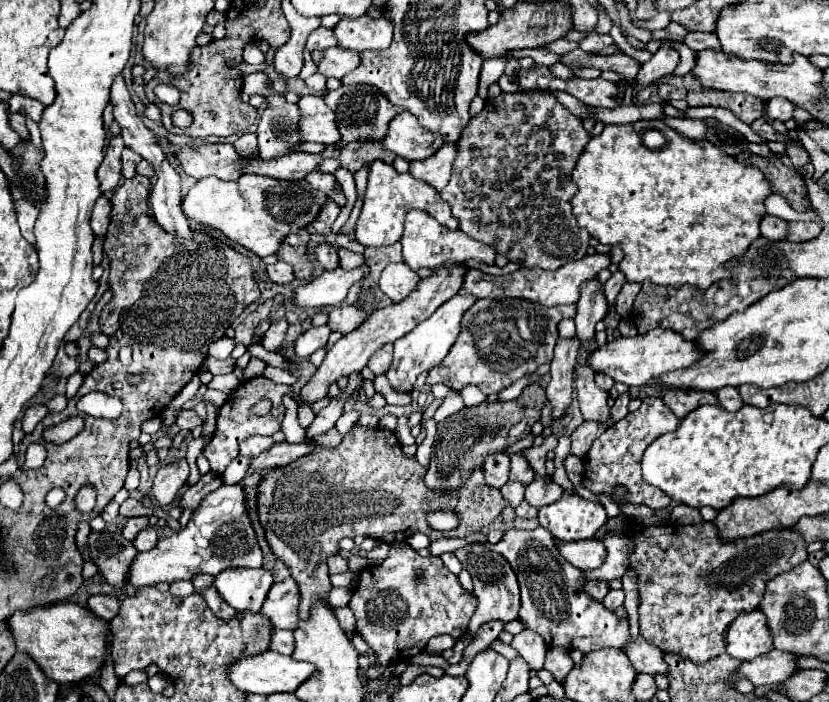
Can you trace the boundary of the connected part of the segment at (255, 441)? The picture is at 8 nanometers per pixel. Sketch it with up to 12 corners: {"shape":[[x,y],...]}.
{"shape":[[272,437],[242,441],[240,455],[256,457],[274,445]]}

